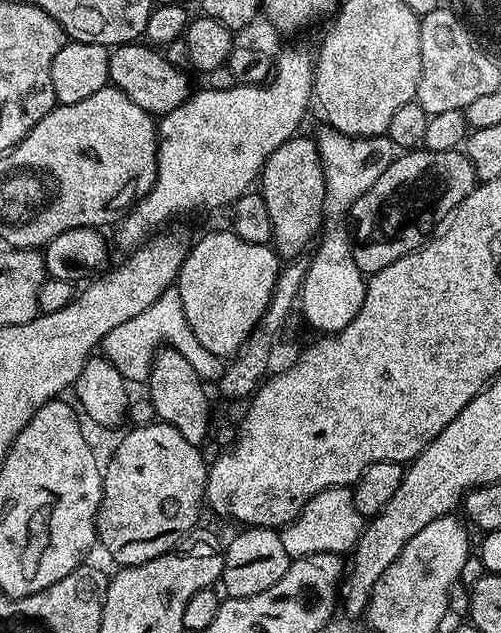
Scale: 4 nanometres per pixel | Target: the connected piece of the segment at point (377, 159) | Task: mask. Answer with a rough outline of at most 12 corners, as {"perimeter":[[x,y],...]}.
{"perimeter":[[317,134],[325,176],[303,318],[324,335],[367,291],[348,215],[397,156],[386,136]]}

